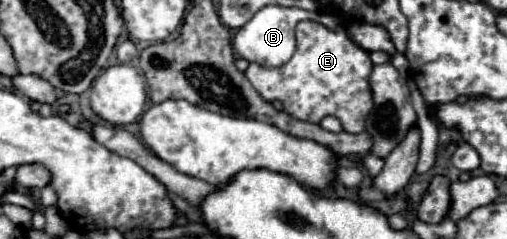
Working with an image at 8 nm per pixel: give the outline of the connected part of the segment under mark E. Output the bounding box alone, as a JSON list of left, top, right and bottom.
[246,22,372,132]

